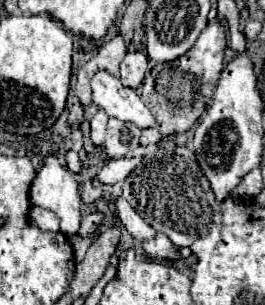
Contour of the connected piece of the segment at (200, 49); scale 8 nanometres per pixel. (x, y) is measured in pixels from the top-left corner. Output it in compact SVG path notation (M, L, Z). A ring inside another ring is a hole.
M211 22L199 34L195 48L191 48L187 56L181 56L177 62L171 62L171 64L155 64L149 70L149 76L141 84L141 100L159 120L159 128L141 130L137 127L139 132L135 136L139 136L139 145L155 144L159 142L159 138L167 134L185 132L195 126L197 118L205 112L207 102L211 100L213 90L217 86L217 80L223 68L223 50L225 50L225 28L221 22Z

